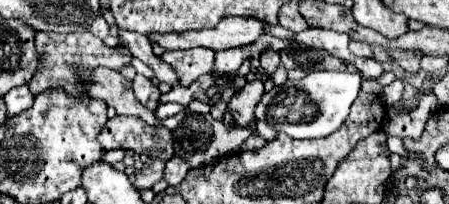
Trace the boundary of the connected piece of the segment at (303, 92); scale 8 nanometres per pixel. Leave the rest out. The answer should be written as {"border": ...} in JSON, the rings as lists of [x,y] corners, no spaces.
{"border":[[[315,71],[299,81],[285,81],[271,91],[265,91],[255,107],[255,121],[269,123],[277,133],[287,133],[293,139],[319,139],[337,131],[349,115],[353,101],[361,89],[359,73]]]}

